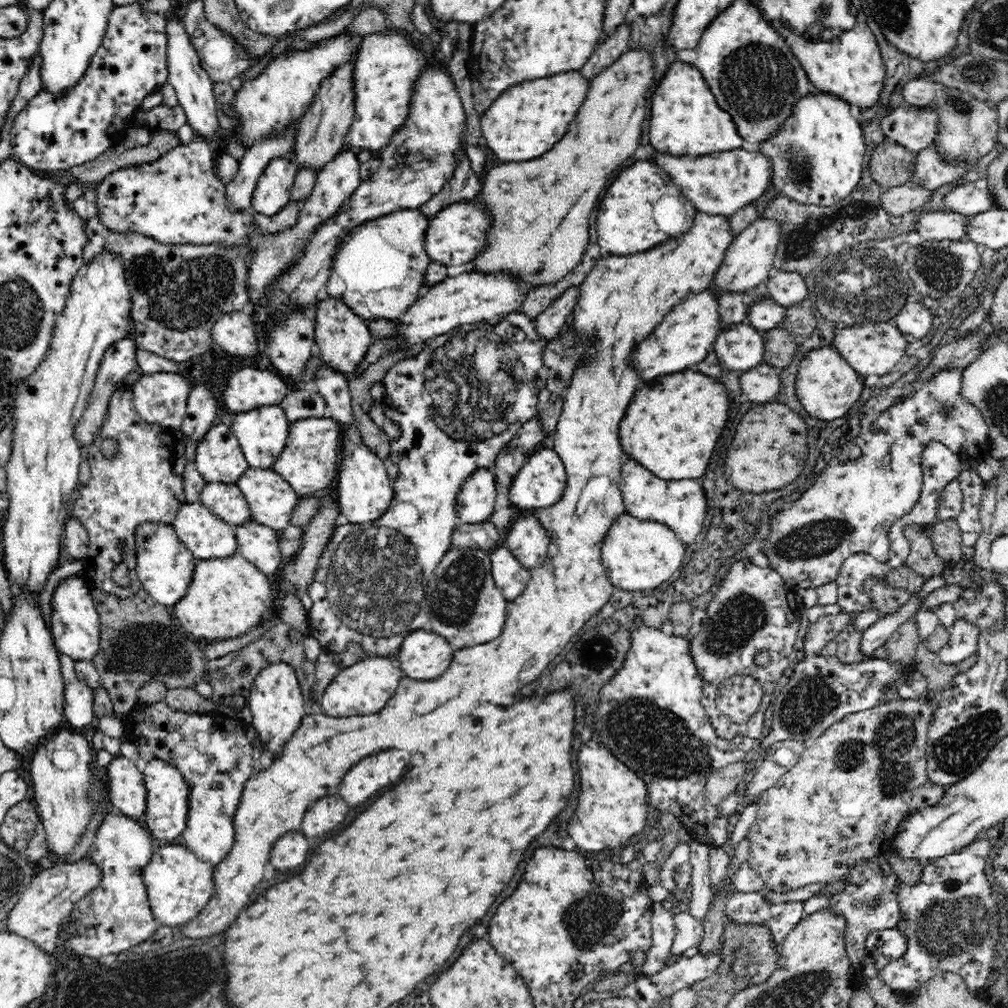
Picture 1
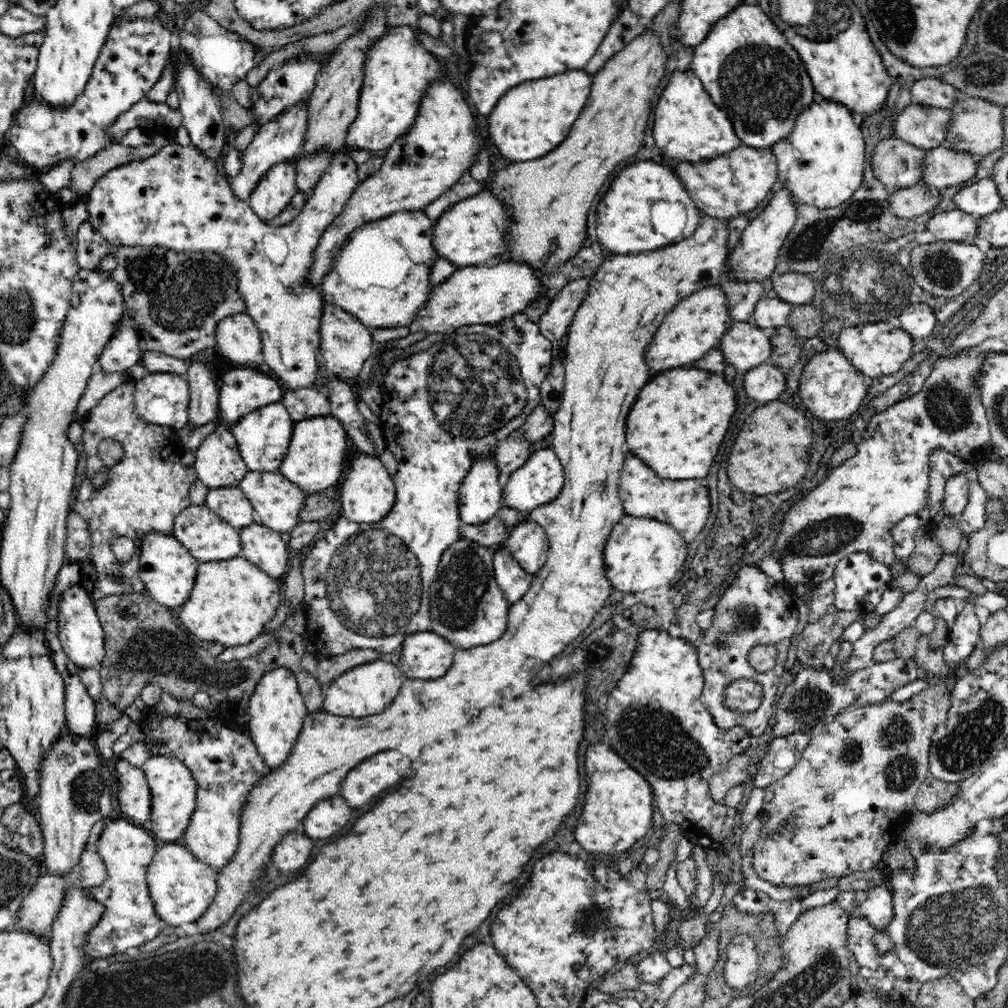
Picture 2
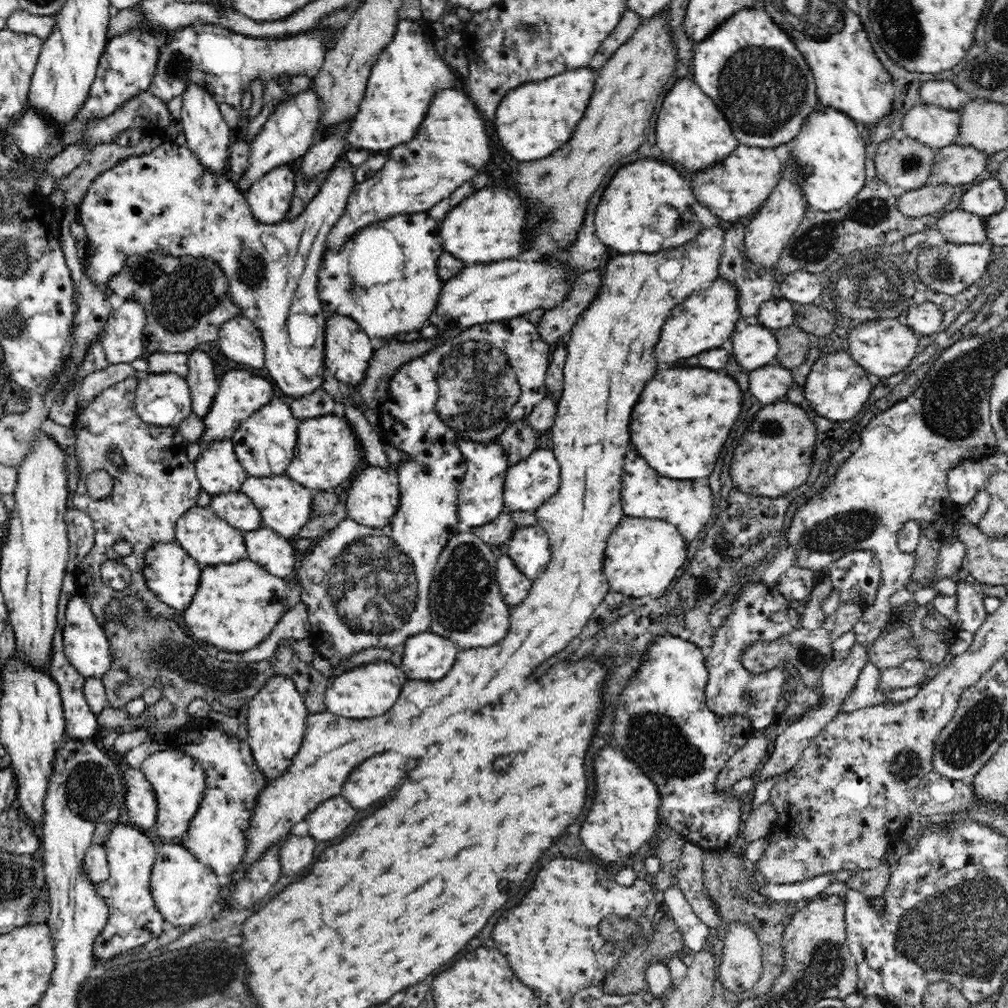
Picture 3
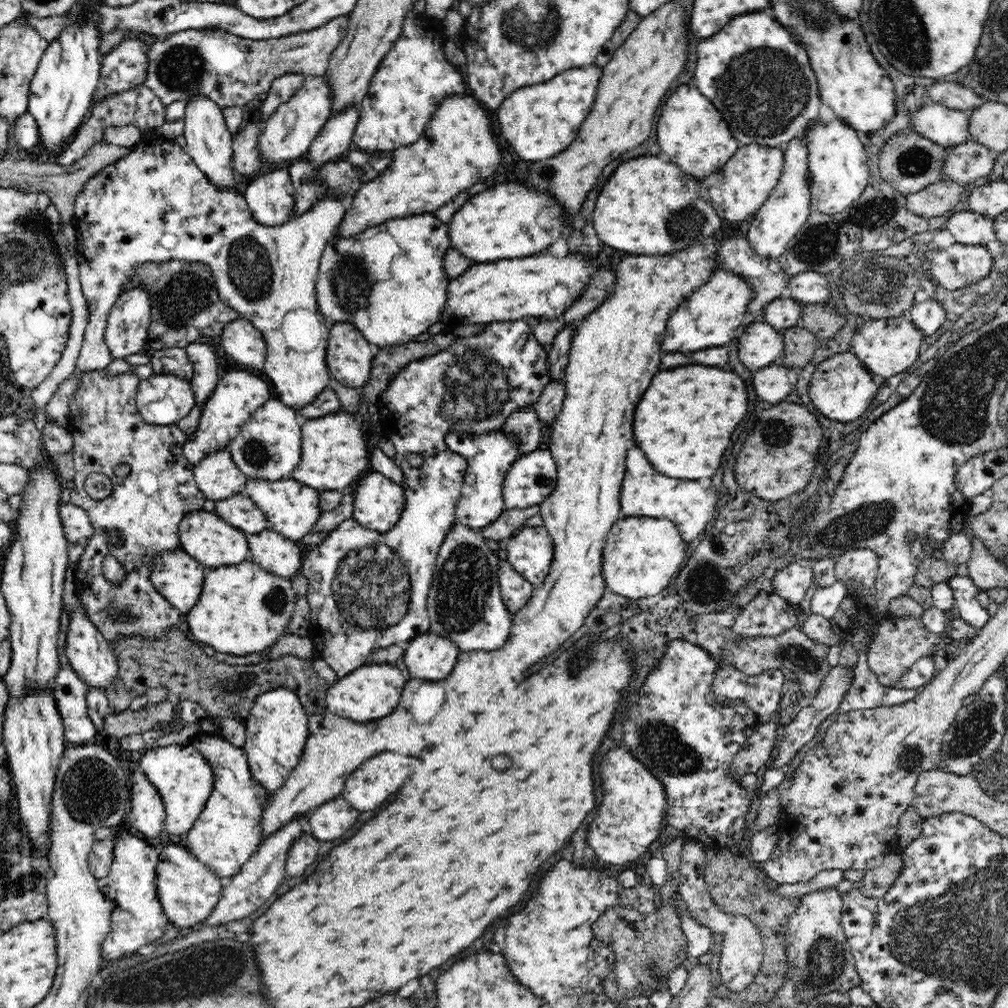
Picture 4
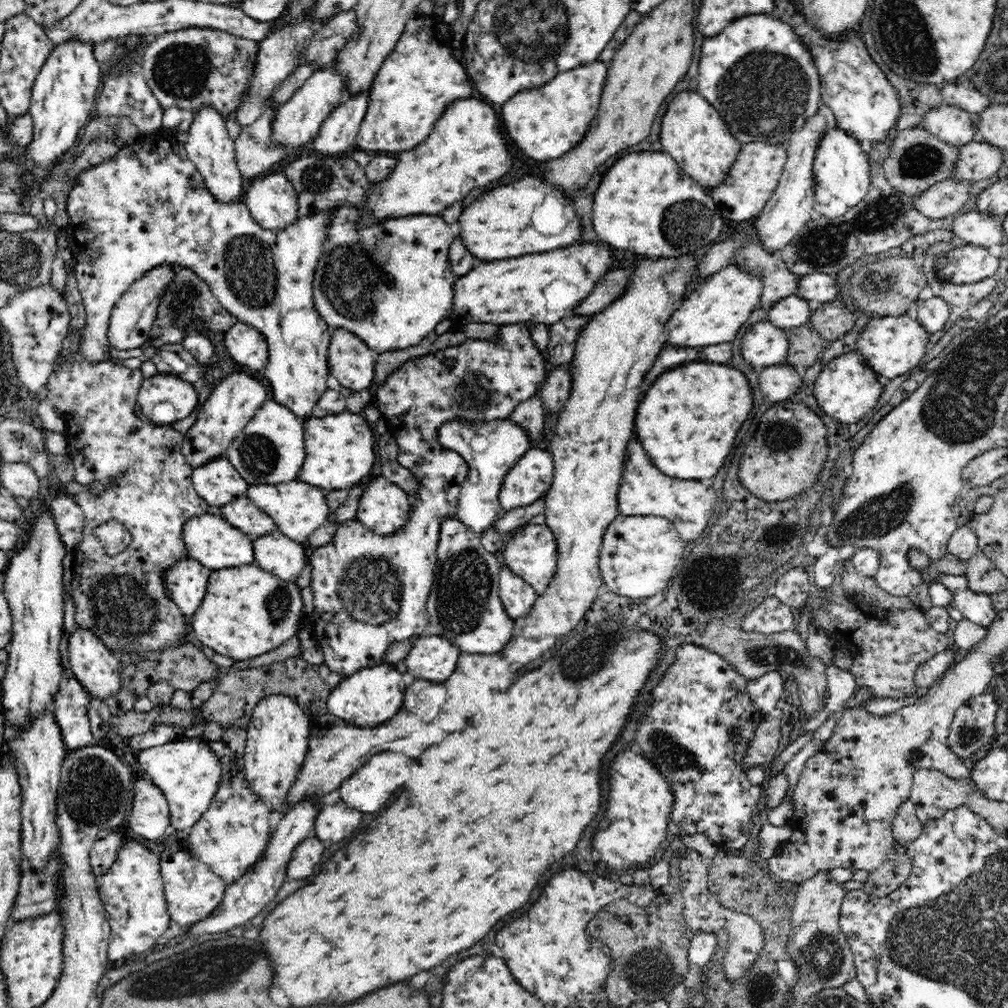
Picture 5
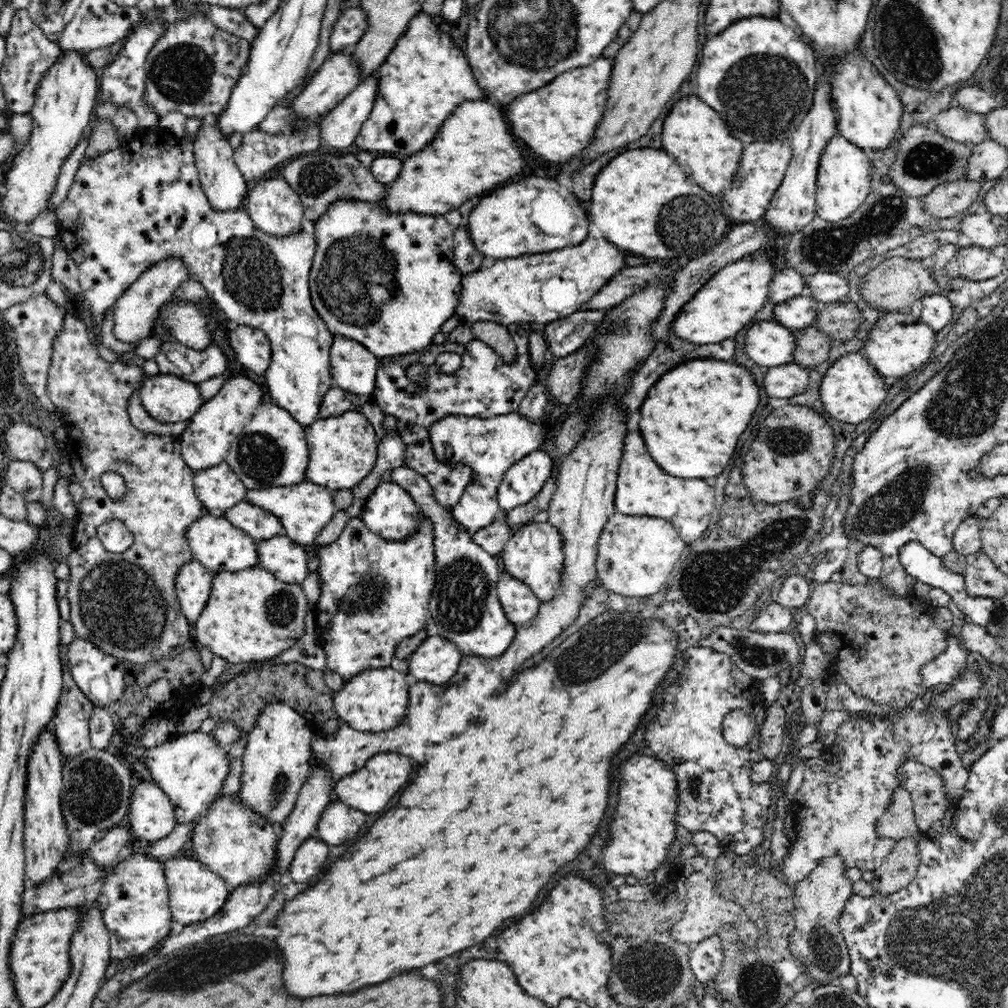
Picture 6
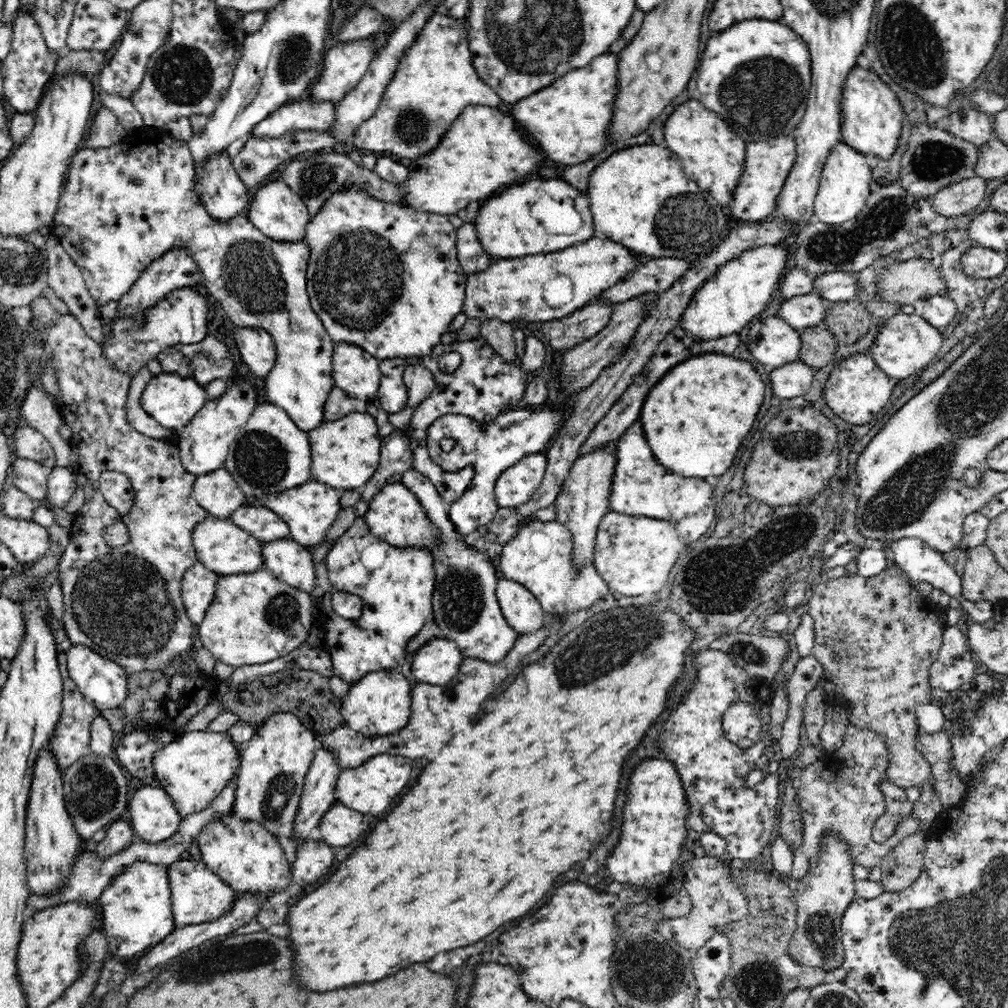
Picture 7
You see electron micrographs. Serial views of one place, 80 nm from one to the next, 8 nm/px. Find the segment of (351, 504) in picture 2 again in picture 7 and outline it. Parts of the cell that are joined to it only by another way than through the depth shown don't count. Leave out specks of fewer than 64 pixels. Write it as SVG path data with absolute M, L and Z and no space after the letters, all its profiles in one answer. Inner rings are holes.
M389 482L382 485L382 488L370 500L370 506L363 518L368 523L370 532L375 534L381 542L398 546L424 545L432 554L435 553L437 542L435 542L430 519L427 518L426 511L420 505L416 494L401 482Z

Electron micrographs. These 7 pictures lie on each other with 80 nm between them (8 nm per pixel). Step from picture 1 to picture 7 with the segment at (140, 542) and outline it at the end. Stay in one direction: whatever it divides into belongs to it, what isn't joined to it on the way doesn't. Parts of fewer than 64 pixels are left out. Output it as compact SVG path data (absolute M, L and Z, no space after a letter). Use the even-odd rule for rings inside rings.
M200 561L193 564L183 573L182 584L179 590L182 591L182 604L186 609L190 620L197 626L199 622L206 616L206 610L212 600L214 600L215 585L218 582L220 574L210 570Z

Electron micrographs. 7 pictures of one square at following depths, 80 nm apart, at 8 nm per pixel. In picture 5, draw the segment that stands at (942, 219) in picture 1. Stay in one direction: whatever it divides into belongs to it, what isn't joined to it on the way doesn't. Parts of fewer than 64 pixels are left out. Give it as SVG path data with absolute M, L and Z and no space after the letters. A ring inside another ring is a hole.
M971 211L960 216L956 216L953 223L953 234L965 240L966 243L979 247L990 248L992 244L1004 244L1002 232L1003 222L1001 218L981 213L980 211Z

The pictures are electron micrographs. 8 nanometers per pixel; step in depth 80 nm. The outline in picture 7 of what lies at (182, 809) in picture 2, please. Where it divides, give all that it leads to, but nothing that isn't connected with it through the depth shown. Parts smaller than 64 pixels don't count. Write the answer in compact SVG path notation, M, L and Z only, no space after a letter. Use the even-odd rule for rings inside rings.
M188 731L175 737L151 757L156 779L170 795L182 818L194 815L210 806L210 803L228 786L241 766L240 745L232 743L230 735L223 732Z

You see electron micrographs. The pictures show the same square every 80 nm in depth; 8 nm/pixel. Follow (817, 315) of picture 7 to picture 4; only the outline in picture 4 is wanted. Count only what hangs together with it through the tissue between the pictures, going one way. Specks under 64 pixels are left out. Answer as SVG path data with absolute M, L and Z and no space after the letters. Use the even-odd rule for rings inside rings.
M787 295L781 299L772 300L762 312L765 322L779 332L800 325L802 320L800 302Z

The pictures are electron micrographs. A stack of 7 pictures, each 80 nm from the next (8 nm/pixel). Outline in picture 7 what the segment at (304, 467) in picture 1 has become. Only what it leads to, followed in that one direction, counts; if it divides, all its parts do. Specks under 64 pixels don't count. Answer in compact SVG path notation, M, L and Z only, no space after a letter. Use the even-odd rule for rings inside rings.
M347 413L338 420L324 420L307 432L311 446L310 476L312 480L339 490L358 490L379 467L384 440L380 438L376 420L369 413Z

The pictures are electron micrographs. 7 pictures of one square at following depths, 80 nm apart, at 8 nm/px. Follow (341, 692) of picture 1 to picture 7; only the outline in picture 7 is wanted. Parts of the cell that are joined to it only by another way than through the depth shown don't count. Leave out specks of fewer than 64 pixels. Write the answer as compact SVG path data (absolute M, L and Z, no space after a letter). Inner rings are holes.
M399 669L369 672L347 689L340 700L339 710L346 724L364 736L376 737L386 732L398 732L406 726L406 720L410 720L412 688L413 684Z

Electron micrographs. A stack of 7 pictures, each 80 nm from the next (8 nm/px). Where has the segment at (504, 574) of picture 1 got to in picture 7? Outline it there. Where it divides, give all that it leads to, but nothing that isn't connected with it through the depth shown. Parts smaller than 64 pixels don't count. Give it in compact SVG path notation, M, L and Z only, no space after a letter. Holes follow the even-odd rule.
M502 577L498 580L496 596L507 623L516 633L534 632L545 624L545 610L525 585Z

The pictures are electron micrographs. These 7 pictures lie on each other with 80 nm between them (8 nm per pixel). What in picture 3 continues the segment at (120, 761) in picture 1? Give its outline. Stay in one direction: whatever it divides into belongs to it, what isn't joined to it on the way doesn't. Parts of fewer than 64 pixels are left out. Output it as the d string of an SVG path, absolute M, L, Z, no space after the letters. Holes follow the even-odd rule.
M123 766L120 772L128 787L122 818L142 831L152 830L156 810L155 794L151 783L140 769L135 770L130 766Z

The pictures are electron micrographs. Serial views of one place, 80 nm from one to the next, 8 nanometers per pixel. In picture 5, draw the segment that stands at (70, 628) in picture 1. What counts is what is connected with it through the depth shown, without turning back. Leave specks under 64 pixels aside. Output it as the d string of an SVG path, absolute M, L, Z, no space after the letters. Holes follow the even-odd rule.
M76 625L75 632L69 636L68 661L71 672L92 699L105 702L120 690L122 672L119 659L117 653L110 651L97 634L94 634L92 629L85 628L84 625Z

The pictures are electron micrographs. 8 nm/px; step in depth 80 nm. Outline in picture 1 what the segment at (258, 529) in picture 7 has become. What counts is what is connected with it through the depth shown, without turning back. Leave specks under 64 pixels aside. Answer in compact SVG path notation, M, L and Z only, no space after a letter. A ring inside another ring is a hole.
M206 481L199 500L216 516L233 526L252 520L246 497L236 483Z

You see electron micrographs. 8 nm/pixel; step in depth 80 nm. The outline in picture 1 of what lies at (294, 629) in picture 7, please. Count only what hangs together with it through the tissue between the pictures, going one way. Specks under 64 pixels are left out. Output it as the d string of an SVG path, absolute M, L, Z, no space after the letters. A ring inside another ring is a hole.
M240 553L230 556L198 560L187 592L173 606L184 632L200 639L220 641L238 639L251 632L254 626L271 615L274 588L270 577Z

